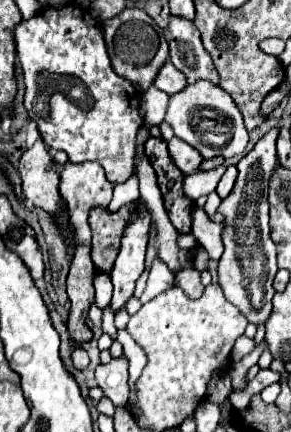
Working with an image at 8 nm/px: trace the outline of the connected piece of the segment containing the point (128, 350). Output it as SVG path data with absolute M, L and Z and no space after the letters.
M118 330L118 342L122 344L123 354L129 361L129 380L130 394L126 409L132 414L136 414L136 389L135 382L139 378L144 366L147 364L147 356L144 351L134 342L133 338L128 332Z

